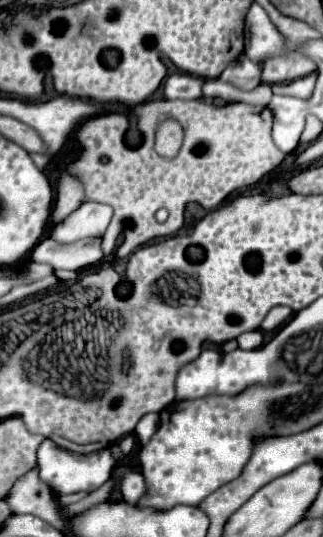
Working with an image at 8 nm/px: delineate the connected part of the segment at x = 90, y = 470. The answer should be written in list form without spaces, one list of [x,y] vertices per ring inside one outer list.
[[[47,439],[39,447],[37,467],[39,467],[39,477],[43,477],[43,481],[47,481],[47,485],[51,485],[59,495],[67,495],[67,493],[77,493],[77,491],[99,489],[109,479],[109,473],[113,469],[113,457],[111,457],[109,449],[101,449],[97,453],[89,453],[89,455],[77,455],[77,453],[57,447],[53,441]]]

